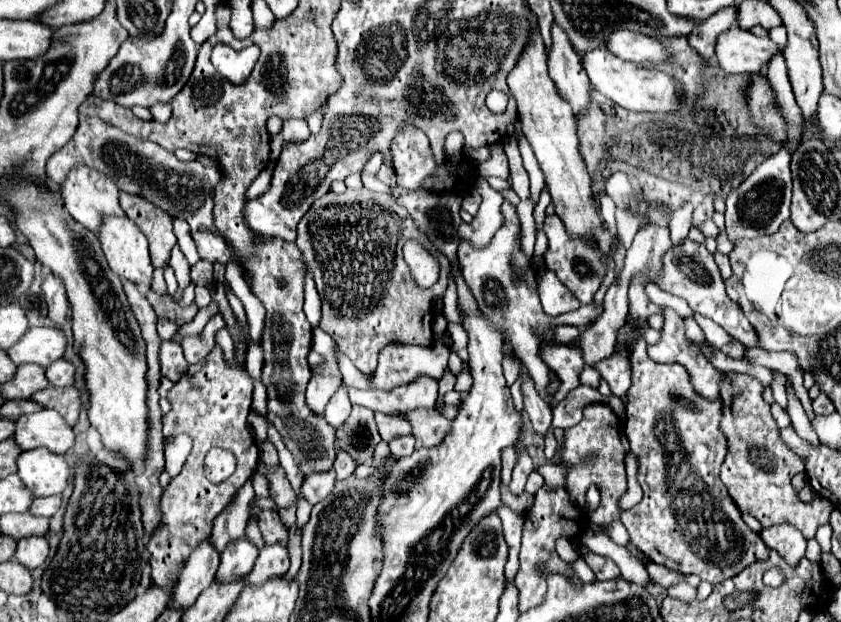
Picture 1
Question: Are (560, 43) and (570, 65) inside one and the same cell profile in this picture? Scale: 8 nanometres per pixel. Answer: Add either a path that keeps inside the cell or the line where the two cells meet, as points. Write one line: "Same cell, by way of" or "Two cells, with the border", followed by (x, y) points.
Same cell, by way of (572, 61)

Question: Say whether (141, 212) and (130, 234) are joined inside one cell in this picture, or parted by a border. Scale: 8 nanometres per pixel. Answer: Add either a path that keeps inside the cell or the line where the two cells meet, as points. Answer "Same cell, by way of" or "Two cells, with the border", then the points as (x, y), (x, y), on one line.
Two cells, with the border (126, 217), (135, 222), (141, 229), (141, 232), (147, 237), (150, 259), (154, 267)

